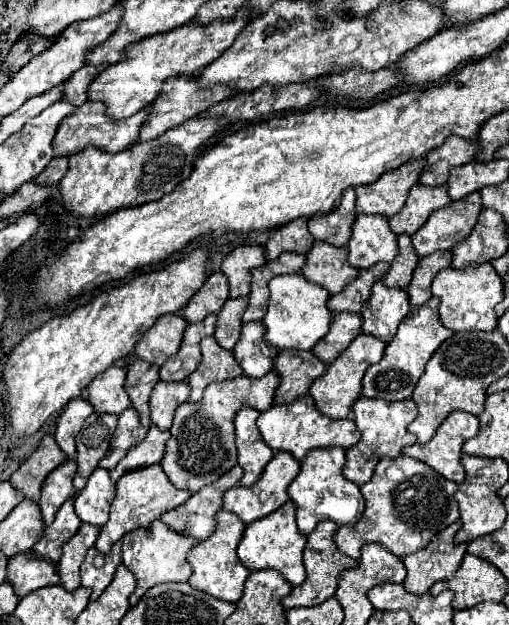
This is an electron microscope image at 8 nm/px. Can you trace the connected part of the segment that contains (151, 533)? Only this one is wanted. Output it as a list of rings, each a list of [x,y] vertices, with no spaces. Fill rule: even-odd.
[[[161,520],[151,522],[147,528],[135,528],[129,534],[125,534],[125,538],[121,540],[121,558],[123,558],[123,564],[127,566],[127,570],[133,572],[135,580],[137,580],[137,588],[129,598],[131,606],[135,606],[141,600],[141,596],[157,584],[187,582],[189,576],[191,576],[191,566],[187,562],[187,552],[195,544],[197,544],[197,540],[169,530]]]

